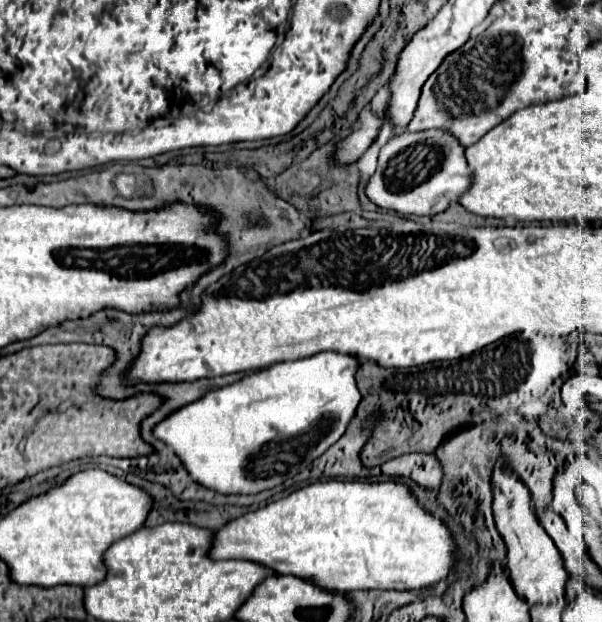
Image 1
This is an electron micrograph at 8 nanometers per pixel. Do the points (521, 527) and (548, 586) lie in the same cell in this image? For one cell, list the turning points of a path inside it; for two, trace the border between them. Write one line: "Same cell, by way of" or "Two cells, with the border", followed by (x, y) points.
Same cell, by way of (547, 553)

